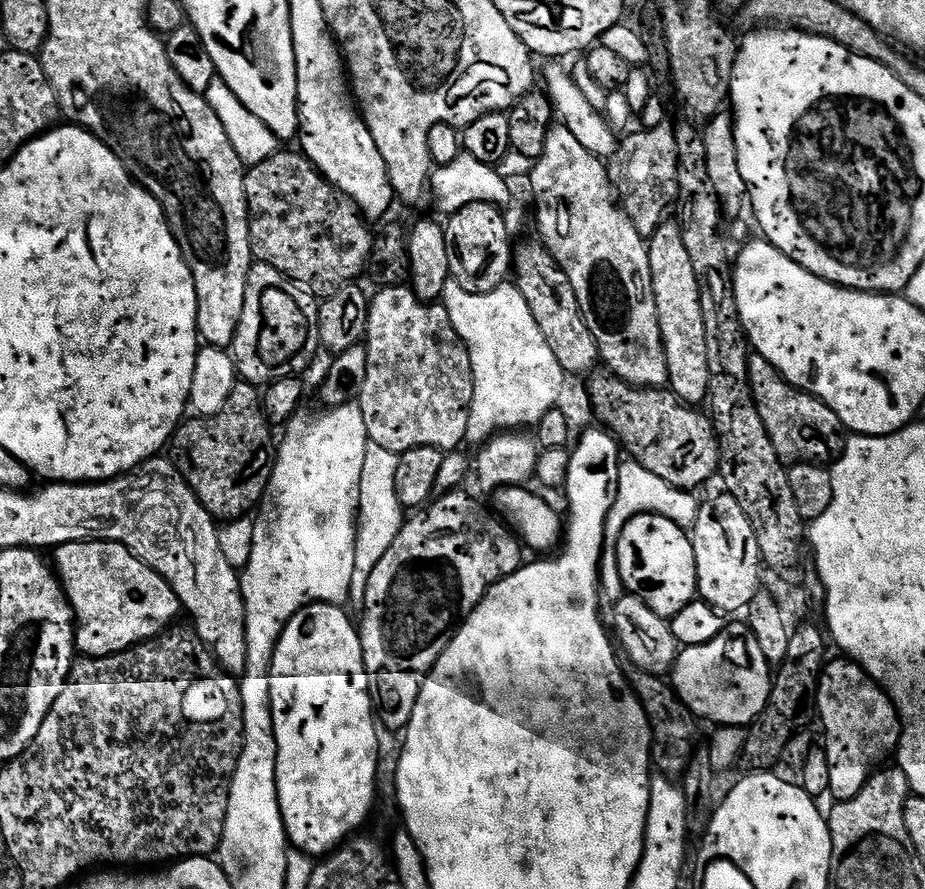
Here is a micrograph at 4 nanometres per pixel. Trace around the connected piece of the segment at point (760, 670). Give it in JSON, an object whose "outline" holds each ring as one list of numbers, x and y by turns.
{"outline":[[722,634,712,641,708,650,712,652,681,651,678,657,679,691,687,694,695,684,704,688,704,692,696,692,686,700,688,708,697,717,713,715,713,725,716,726,748,726,759,717,766,706,768,695,772,693,774,676,766,662,766,656,758,646,758,638,749,635,746,642,748,645,745,646,744,652,740,652,739,642,731,640,728,634]]}

